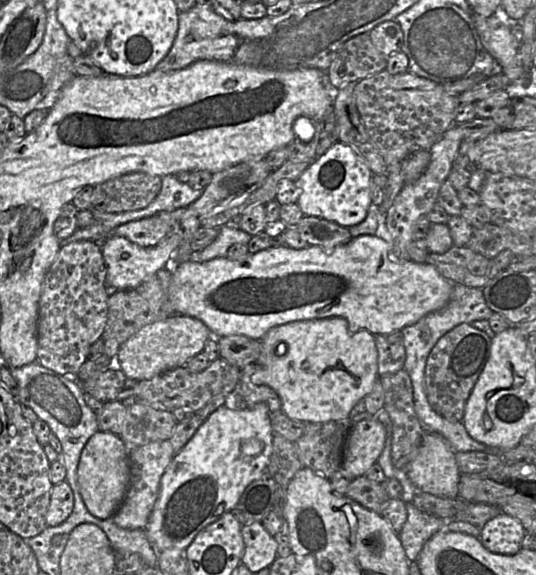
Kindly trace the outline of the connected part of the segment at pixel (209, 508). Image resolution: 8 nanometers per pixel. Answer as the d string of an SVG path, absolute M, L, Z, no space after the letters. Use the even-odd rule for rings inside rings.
M264 402L240 410L221 406L210 414L188 443L174 455L162 476L159 496L145 527L146 537L153 549L155 546L159 553L168 549L185 551L203 528L232 511L246 487L267 469L273 434L270 411Z

